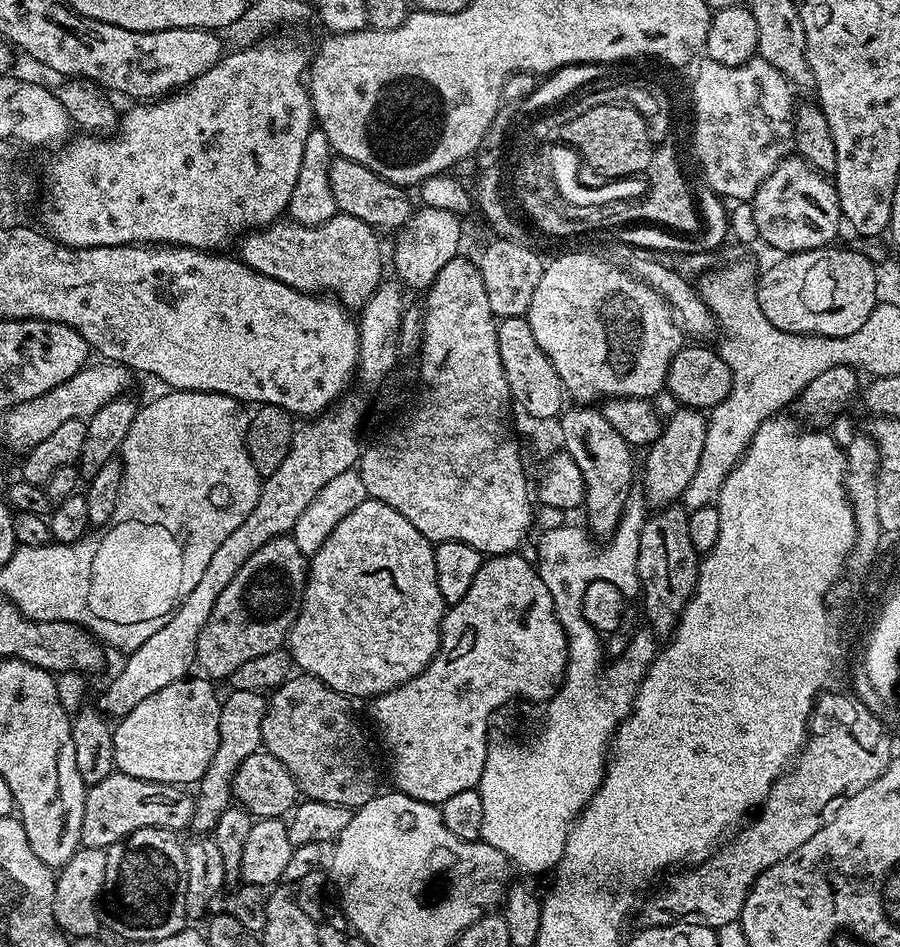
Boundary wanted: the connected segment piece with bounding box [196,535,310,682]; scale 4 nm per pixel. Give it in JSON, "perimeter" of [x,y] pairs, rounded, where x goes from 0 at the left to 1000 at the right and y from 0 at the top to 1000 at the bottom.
{"perimeter":[[[323,565],[310,566],[296,572],[296,577],[287,577],[287,581],[282,581],[282,585],[273,589],[269,602],[264,602],[264,606],[256,610],[256,616],[251,619],[251,623],[247,623],[242,636],[238,636],[238,644],[233,644],[233,653],[229,661],[224,661],[224,669],[220,669],[218,701],[228,715],[240,720],[248,714],[249,717],[257,716],[260,707],[278,699],[278,695],[287,695],[287,691],[300,691],[300,686],[312,683],[319,677],[320,666],[329,656],[331,635],[338,623],[344,595],[340,583],[338,587],[337,581],[333,580],[332,572],[324,569]]]}

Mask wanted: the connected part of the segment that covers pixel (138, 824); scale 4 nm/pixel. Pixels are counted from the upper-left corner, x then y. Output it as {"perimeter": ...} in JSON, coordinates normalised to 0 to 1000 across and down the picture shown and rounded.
{"perimeter":[[[127,813],[118,822],[113,822],[113,826],[97,833],[93,842],[90,892],[118,898],[159,874],[188,874],[189,878],[199,880],[200,874],[208,875],[212,871],[217,850],[214,837],[208,831],[144,822],[140,816]]]}

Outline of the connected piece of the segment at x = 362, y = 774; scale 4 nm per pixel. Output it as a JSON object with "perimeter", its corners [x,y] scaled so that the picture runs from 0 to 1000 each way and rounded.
{"perimeter":[[[326,712],[317,722],[311,723],[297,736],[298,749],[291,758],[292,793],[298,794],[327,822],[330,833],[341,844],[353,847],[367,847],[371,851],[398,854],[407,851],[420,838],[418,832],[418,807],[413,804],[413,794],[409,791],[409,781],[404,778],[404,769],[396,761],[391,753],[392,740],[376,729],[362,724],[353,716],[341,712]]]}

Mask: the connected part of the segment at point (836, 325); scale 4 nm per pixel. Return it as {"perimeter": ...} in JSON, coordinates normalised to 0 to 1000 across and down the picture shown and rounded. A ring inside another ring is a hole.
{"perimeter":[[[917,260],[896,264],[894,266],[877,266],[868,269],[853,284],[843,288],[840,297],[840,314],[842,323],[847,323],[847,332],[864,348],[887,353],[888,355],[939,355],[954,348],[958,340],[967,336],[973,326],[973,283],[956,266],[947,262],[929,262]]]}

